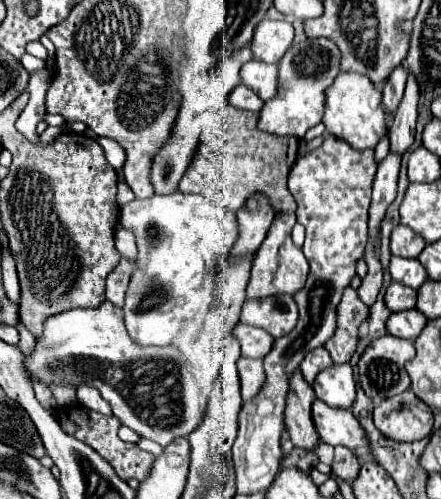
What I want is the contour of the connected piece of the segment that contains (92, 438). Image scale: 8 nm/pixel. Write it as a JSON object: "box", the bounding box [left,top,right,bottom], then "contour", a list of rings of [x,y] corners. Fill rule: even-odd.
{"box":[57,406,153,480],"contour":[[[71,406],[71,408],[57,408],[57,420],[61,424],[61,428],[67,432],[67,434],[73,434],[77,440],[85,442],[87,446],[91,446],[93,450],[97,450],[113,468],[115,472],[119,474],[119,478],[127,480],[127,478],[135,478],[135,480],[145,480],[147,474],[149,474],[149,468],[151,468],[151,462],[153,462],[153,454],[147,454],[143,452],[137,444],[129,444],[129,442],[123,442],[119,440],[117,436],[117,428],[121,426],[121,422],[113,416],[103,416],[103,414],[97,414],[89,408],[83,408],[83,406]]]}

